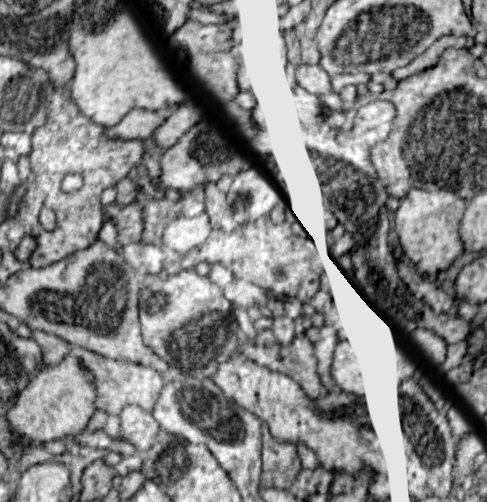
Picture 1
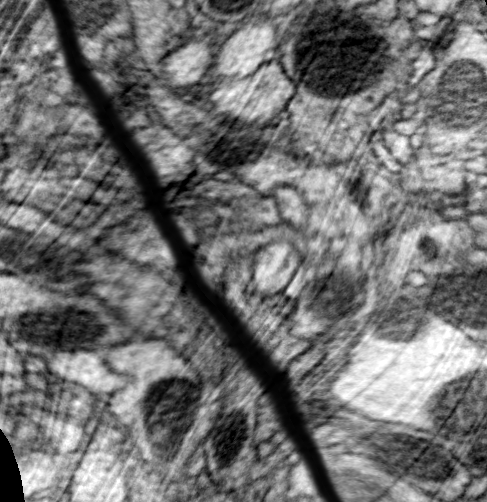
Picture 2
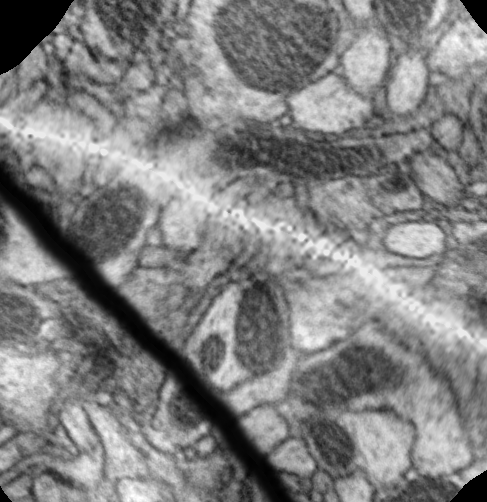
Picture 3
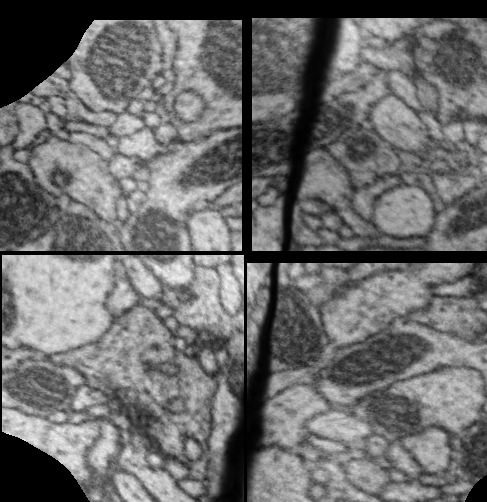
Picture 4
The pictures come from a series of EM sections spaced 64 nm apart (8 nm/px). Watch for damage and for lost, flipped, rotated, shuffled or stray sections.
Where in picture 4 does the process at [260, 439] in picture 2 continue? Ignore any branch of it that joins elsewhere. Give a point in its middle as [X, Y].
[114, 365]

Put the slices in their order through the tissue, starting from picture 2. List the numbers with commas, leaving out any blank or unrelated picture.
2, 3, 4, 1

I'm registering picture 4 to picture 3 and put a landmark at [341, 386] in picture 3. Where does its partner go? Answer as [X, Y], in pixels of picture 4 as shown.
[385, 365]

